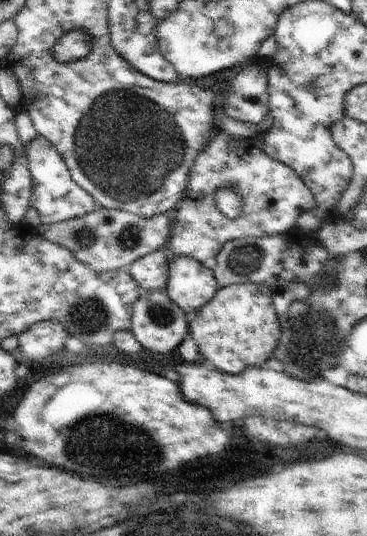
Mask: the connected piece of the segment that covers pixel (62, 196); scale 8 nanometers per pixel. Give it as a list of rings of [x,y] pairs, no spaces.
[[[41,134],[29,142],[28,166],[33,178],[33,194],[30,206],[37,209],[43,225],[59,223],[62,220],[77,218],[83,214],[91,214],[99,208],[96,200],[86,190],[83,190],[69,174],[67,165],[59,151]]]

